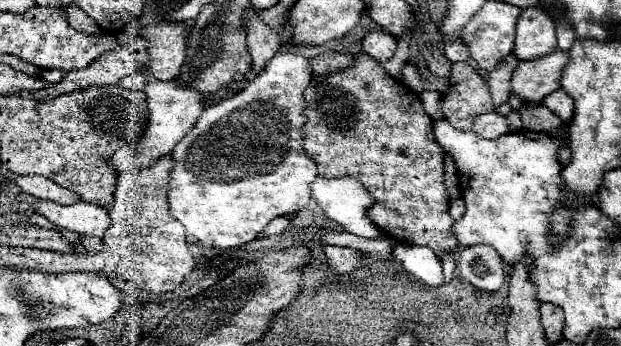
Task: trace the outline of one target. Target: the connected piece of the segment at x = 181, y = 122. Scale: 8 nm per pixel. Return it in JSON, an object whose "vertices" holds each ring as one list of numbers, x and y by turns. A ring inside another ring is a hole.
{"vertices":[[150,74,144,89,146,100,148,100,148,124,144,134,134,144,122,144,116,154,112,156,112,170,116,174,132,172,132,170,144,170,156,162,156,158,162,158,172,152,172,148,188,134,188,130,196,124,200,112,202,112,202,96,194,90,184,90,178,82,160,82]]}

